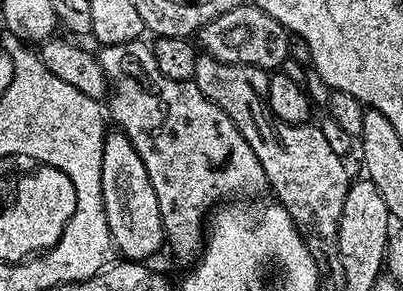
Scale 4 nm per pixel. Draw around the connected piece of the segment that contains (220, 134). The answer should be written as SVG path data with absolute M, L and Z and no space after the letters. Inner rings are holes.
M147 40L105 45L98 56L110 86L106 105L109 105L111 120L112 117L116 120L115 128L133 144L154 187L167 252L172 252L180 261L195 262L206 240L209 214L218 203L248 199L244 197L265 192L268 189L266 171L262 171L258 155L242 139L242 131L234 127L230 115L206 99L195 80L166 79L158 71Z

